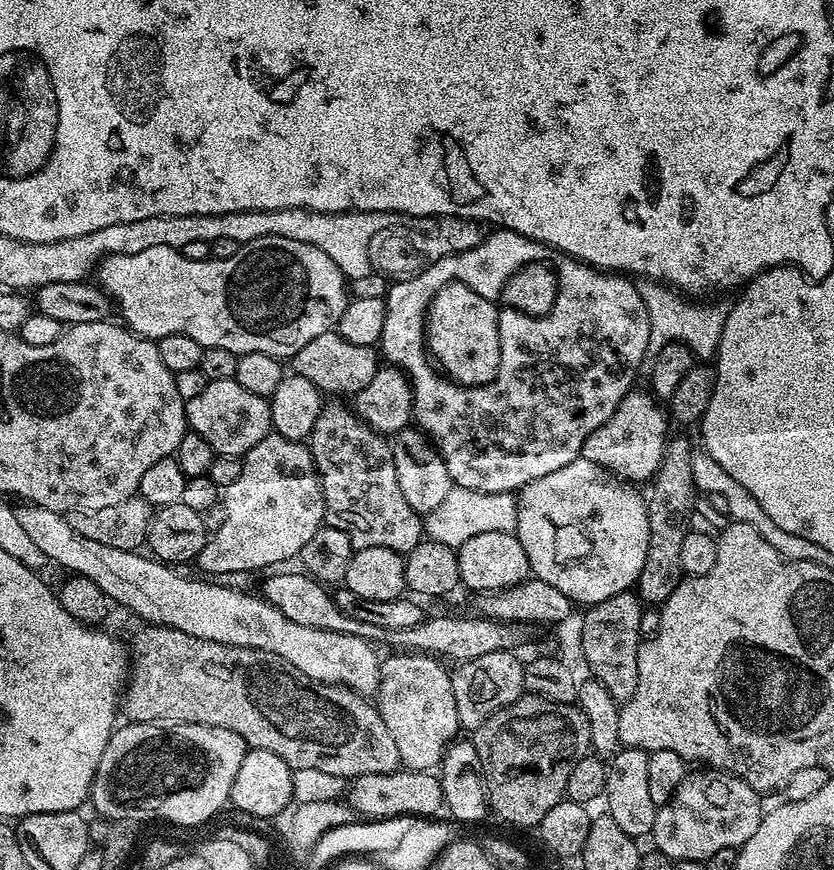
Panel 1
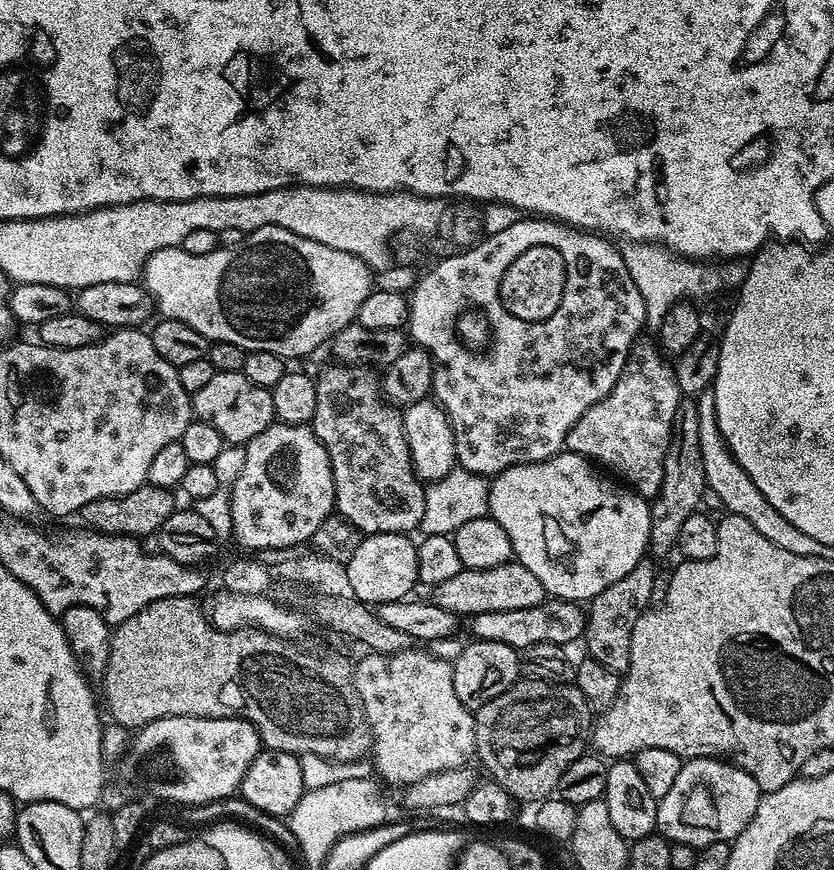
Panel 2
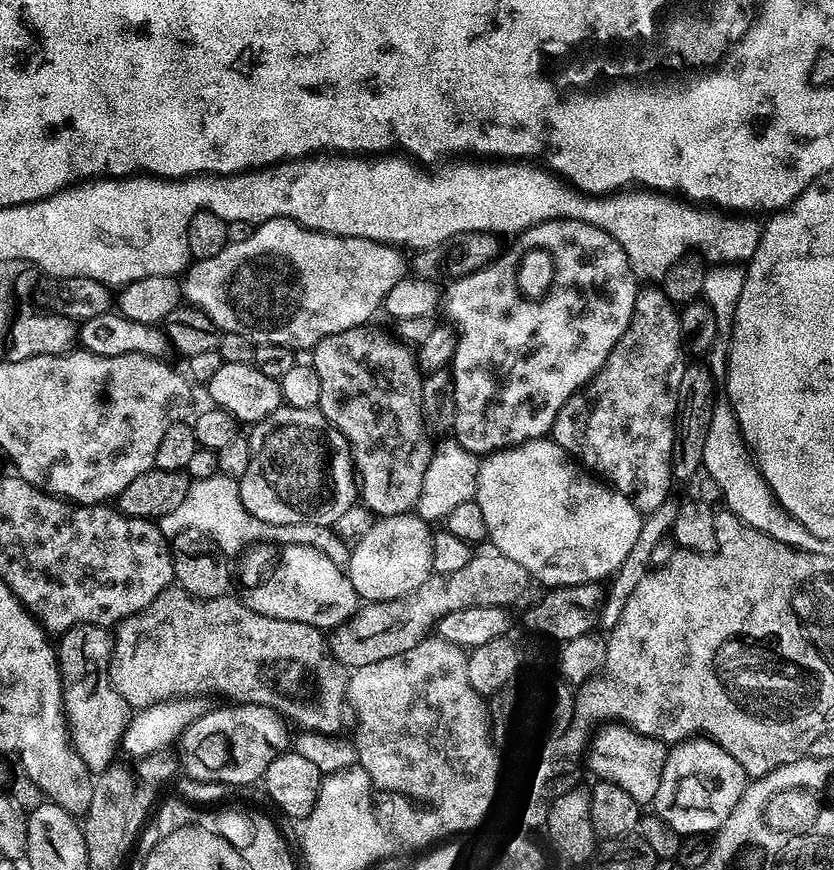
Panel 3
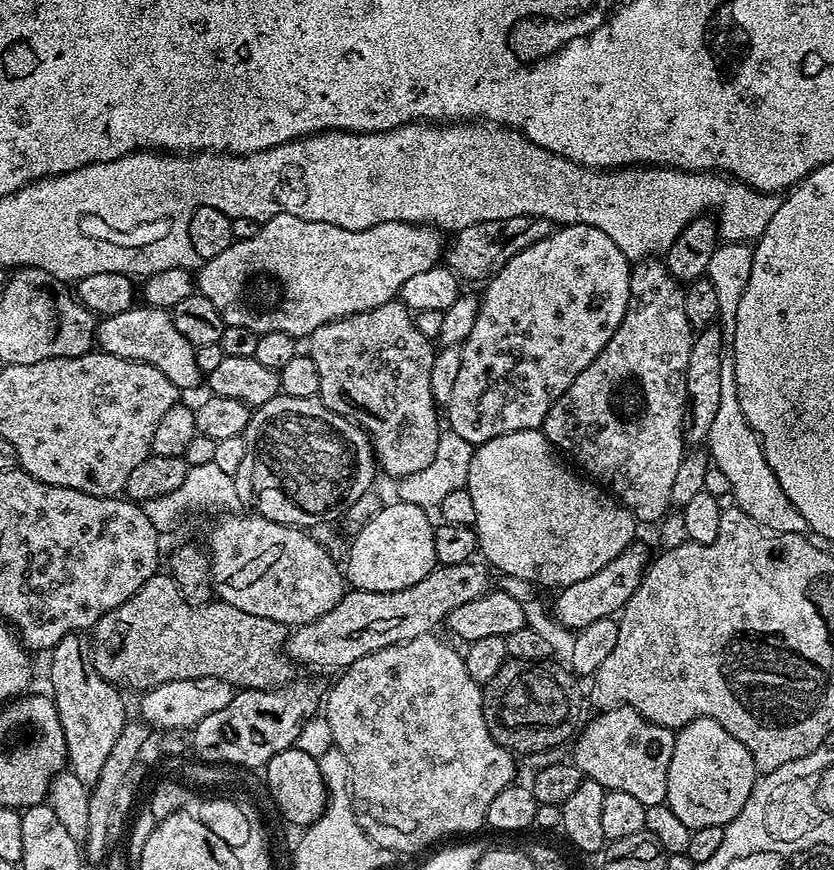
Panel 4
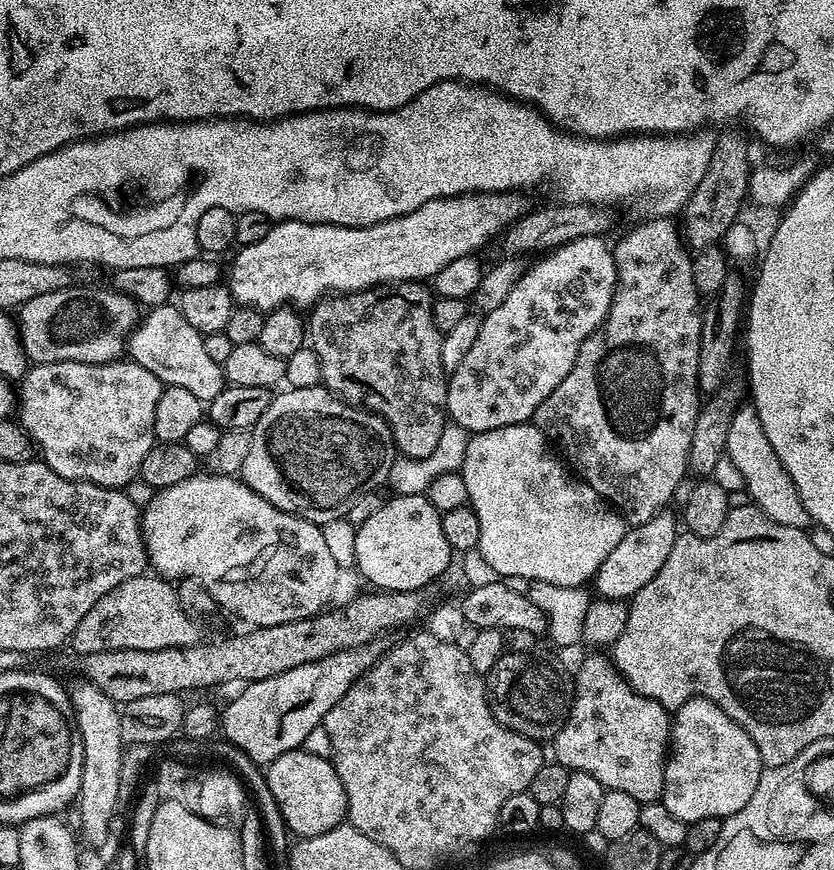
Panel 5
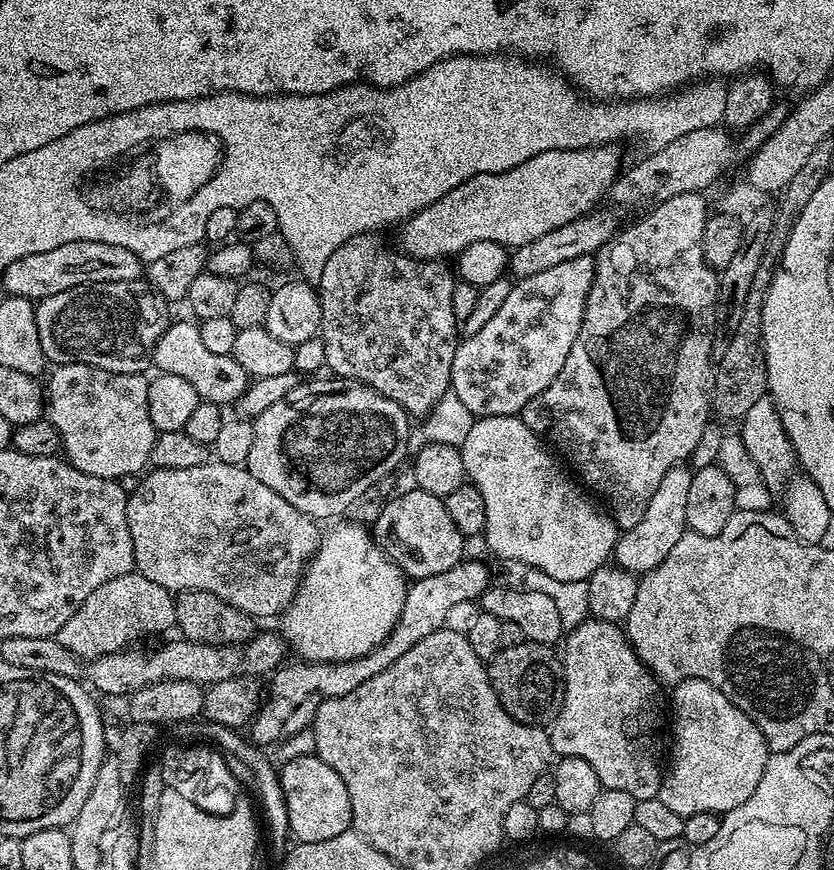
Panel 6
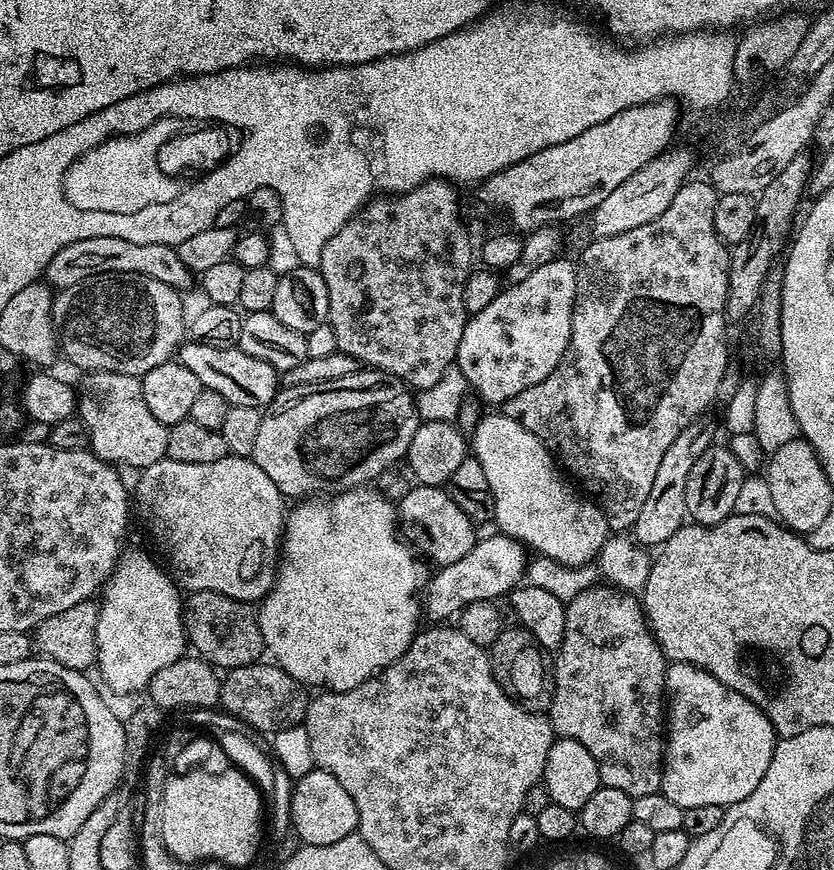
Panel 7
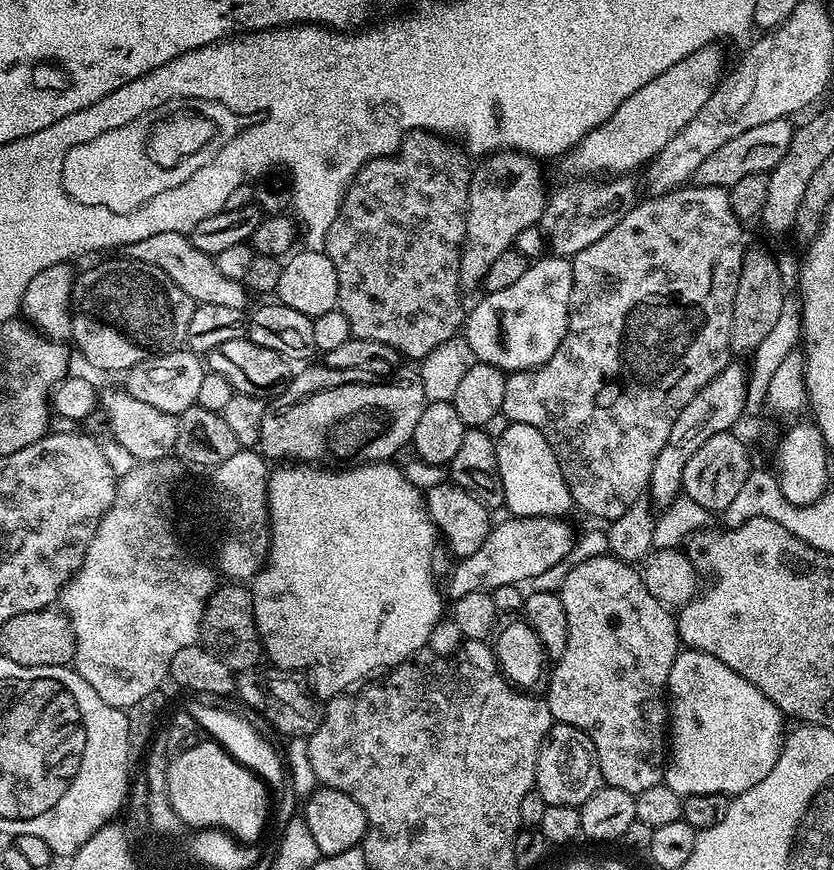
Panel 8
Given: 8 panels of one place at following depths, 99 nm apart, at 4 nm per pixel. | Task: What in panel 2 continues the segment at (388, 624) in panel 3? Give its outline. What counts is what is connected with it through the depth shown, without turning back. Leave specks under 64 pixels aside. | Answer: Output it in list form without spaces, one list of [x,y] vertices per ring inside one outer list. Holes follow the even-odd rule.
[[[519,562],[494,566],[490,570],[464,568],[449,581],[435,585],[434,592],[435,604],[458,618],[471,618],[494,610],[526,610],[543,604],[546,599],[542,582],[538,582],[538,578]]]

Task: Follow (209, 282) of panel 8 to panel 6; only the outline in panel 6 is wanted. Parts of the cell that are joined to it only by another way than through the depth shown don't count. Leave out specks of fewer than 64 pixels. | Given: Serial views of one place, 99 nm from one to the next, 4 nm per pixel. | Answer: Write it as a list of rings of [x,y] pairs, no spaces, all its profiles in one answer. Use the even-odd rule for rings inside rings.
[[[89,240],[66,242],[66,246],[42,250],[42,254],[26,254],[26,258],[10,262],[10,266],[2,274],[5,288],[3,291],[10,296],[39,302],[50,298],[50,294],[62,294],[62,290],[70,290],[83,284],[139,280],[145,272],[145,261],[140,260],[134,250],[126,250],[126,246],[112,246],[106,242]]]

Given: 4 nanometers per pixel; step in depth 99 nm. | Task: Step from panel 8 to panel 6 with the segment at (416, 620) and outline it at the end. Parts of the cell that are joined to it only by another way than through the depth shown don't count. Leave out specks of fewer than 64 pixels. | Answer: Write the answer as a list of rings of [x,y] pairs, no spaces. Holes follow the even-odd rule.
[[[344,522],[333,523],[333,528],[321,535],[308,567],[304,569],[292,605],[282,613],[282,635],[287,647],[291,651],[293,648],[304,662],[337,664],[370,654],[394,630],[398,614],[402,614],[402,602],[408,593],[409,581],[398,565],[393,564],[378,547],[371,531],[361,523],[340,523]]]

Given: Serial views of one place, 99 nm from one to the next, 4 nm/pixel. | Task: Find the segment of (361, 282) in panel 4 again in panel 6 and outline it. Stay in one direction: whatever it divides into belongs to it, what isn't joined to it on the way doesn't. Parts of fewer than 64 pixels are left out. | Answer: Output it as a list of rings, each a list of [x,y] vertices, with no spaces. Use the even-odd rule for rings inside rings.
[[[597,146],[578,150],[546,150],[522,162],[522,166],[514,166],[514,170],[478,174],[462,182],[462,186],[450,190],[450,194],[438,198],[438,202],[403,221],[399,229],[399,247],[415,260],[443,261],[448,258],[444,256],[459,256],[466,246],[470,246],[470,242],[498,242],[509,250],[526,246],[534,242],[534,238],[542,238],[542,234],[550,234],[550,230],[558,230],[566,226],[566,222],[574,222],[579,216],[588,215],[599,205],[596,203],[600,199],[604,200],[609,195],[609,189],[622,172],[620,156],[614,149],[612,146]]]

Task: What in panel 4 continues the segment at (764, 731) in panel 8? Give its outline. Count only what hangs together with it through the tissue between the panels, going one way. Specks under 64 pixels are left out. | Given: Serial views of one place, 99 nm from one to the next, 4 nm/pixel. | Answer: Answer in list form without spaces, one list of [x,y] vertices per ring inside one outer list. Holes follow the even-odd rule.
[[[708,716],[692,720],[676,732],[674,758],[670,758],[667,803],[681,822],[693,830],[702,826],[726,826],[750,798],[758,773],[750,750]]]

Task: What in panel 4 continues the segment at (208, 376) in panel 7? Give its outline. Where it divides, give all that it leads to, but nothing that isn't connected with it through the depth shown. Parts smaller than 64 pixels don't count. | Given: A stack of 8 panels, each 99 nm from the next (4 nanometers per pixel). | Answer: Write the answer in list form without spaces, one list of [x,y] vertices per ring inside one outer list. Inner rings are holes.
[[[133,306],[125,312],[103,317],[99,321],[94,340],[101,352],[110,352],[113,356],[121,356],[127,360],[137,360],[139,364],[149,364],[158,370],[162,370],[162,374],[166,374],[166,378],[170,378],[170,382],[174,382],[177,390],[196,388],[199,384],[201,387],[202,373],[198,370],[196,348],[180,333],[178,326],[174,326],[171,311],[147,306]]]

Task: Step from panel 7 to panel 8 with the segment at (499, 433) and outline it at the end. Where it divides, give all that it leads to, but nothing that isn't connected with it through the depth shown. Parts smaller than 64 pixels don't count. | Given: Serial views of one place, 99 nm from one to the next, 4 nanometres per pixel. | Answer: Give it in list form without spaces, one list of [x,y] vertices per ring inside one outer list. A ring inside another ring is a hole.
[[[509,423],[504,427],[508,428],[495,437],[498,474],[504,491],[503,507],[512,516],[567,517],[567,512],[574,508],[572,495],[558,466],[558,458],[554,450],[550,450],[550,442],[546,442],[534,426]]]

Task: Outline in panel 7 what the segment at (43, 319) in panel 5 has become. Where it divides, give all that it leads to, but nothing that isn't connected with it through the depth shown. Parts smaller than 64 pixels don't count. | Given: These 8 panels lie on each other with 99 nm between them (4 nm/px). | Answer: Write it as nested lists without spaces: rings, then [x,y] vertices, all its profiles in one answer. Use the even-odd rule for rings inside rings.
[[[103,272],[97,276],[85,276],[71,288],[61,288],[52,301],[52,321],[56,327],[58,348],[76,368],[85,368],[85,373],[117,372],[137,378],[146,375],[154,366],[165,364],[177,355],[186,336],[186,316],[181,293],[158,278],[142,274]]]

